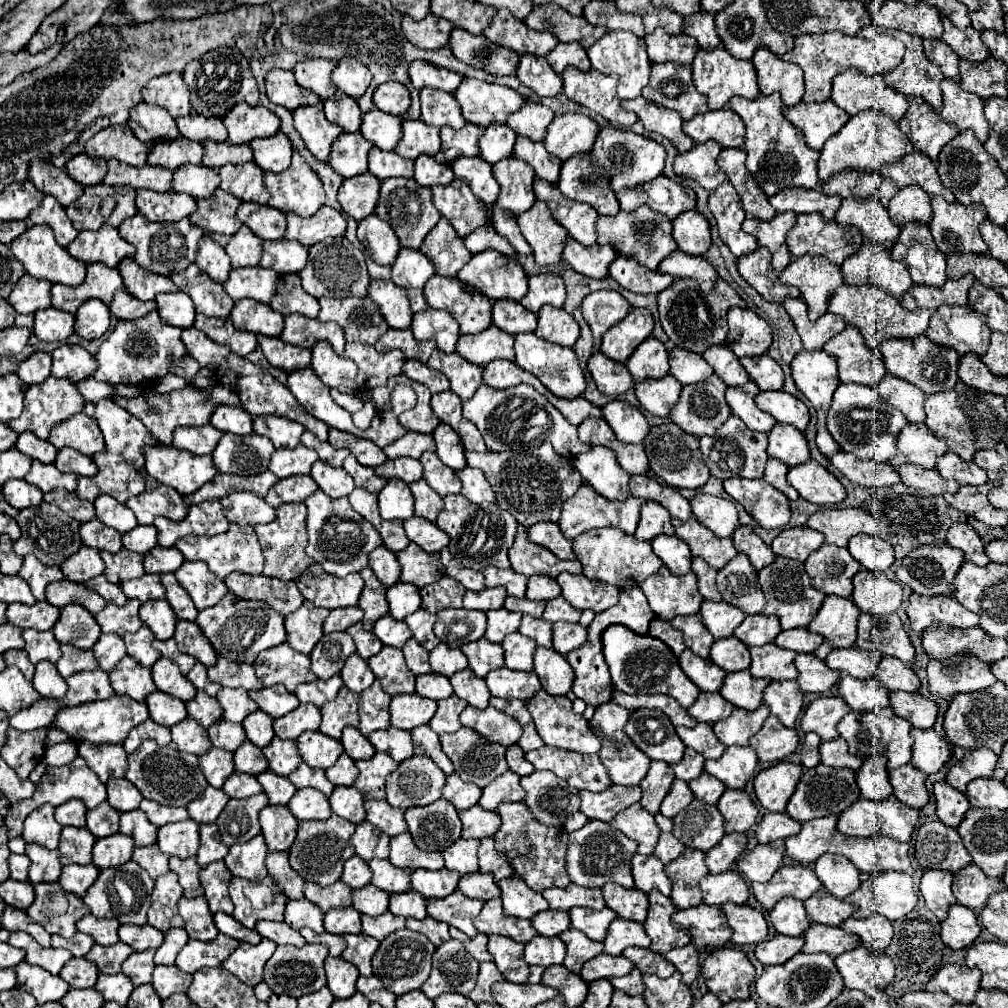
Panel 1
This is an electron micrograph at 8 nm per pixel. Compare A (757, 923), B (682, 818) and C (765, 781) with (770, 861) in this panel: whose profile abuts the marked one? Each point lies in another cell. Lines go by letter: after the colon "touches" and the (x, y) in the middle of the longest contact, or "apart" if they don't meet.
A: apart
B: apart
C: apart

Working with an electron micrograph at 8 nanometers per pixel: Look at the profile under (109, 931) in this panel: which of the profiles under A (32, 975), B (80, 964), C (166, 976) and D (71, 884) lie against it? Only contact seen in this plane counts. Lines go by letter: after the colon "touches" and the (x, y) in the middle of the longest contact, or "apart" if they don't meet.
A: apart
B: apart
C: apart
D: apart

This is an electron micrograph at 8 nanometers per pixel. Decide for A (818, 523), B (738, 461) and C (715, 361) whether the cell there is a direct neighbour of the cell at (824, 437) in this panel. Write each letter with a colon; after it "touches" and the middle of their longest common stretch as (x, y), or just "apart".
A: apart
B: apart
C: apart

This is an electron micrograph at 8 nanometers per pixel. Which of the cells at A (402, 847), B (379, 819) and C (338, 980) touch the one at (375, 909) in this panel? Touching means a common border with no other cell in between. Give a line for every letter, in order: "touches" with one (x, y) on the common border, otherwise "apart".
A: apart
B: apart
C: apart

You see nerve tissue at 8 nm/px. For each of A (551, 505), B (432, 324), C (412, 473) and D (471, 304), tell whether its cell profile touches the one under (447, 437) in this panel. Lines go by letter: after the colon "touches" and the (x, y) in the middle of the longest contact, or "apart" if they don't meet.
A: touches (465, 457)
B: apart
C: apart
D: apart

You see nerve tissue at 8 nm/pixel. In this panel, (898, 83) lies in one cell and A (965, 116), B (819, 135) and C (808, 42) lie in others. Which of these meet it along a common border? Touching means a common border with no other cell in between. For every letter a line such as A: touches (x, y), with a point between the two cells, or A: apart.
A: touches (941, 93)
B: apart
C: touches (893, 67)

